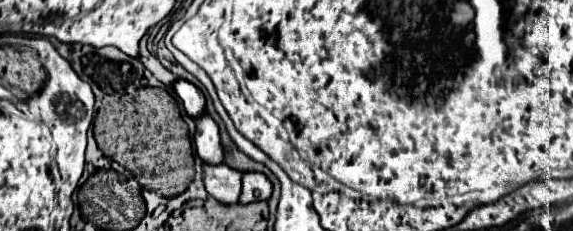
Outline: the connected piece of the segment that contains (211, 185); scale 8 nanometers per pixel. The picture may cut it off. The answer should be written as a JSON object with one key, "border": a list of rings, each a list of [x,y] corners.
{"border":[[[225,163],[213,167],[213,165],[203,165],[205,173],[205,189],[223,205],[233,205],[239,203],[241,195],[241,175],[239,171],[233,171]]]}

